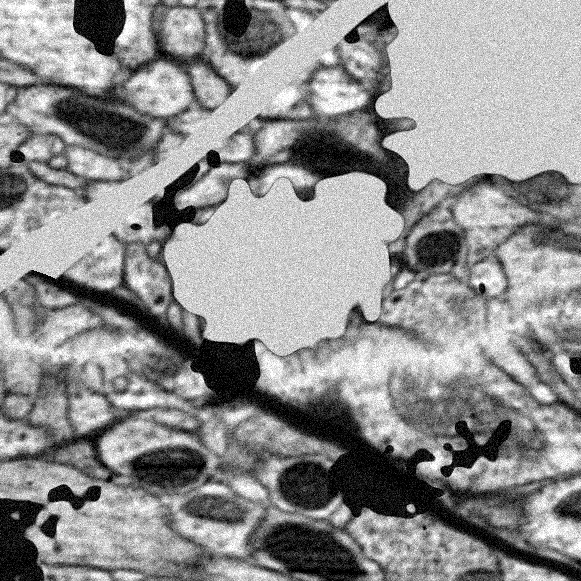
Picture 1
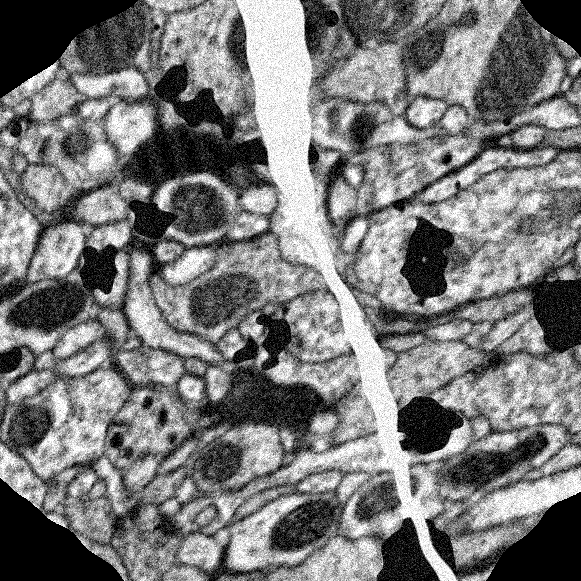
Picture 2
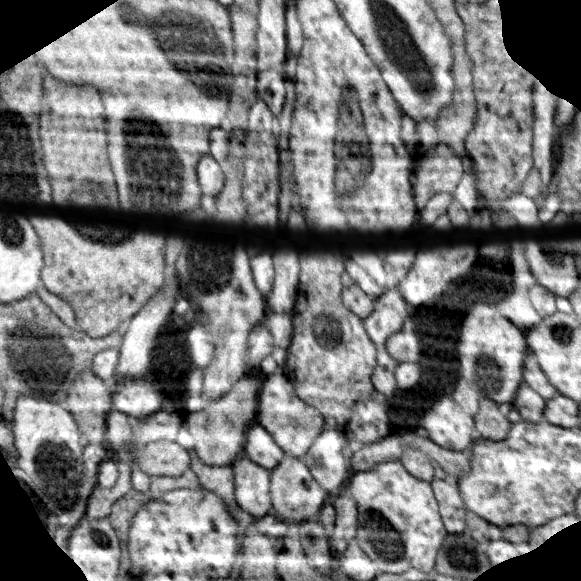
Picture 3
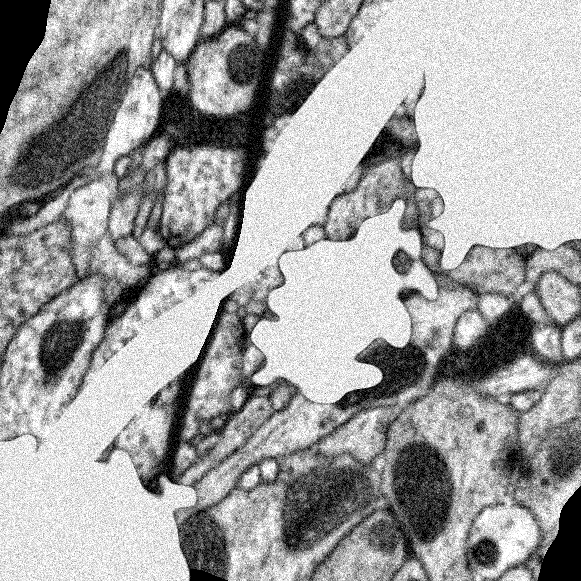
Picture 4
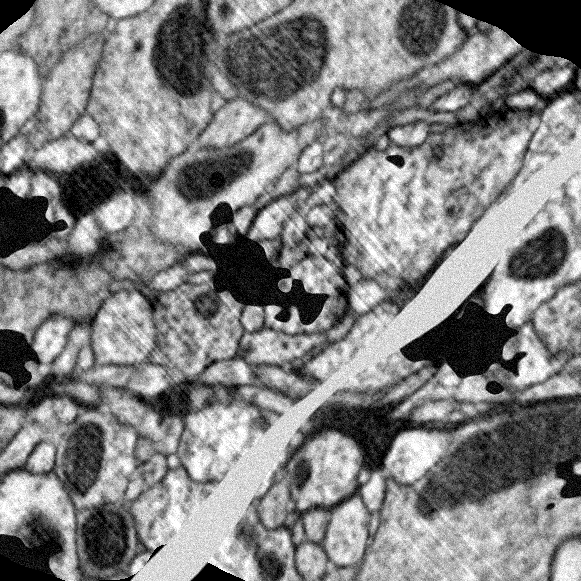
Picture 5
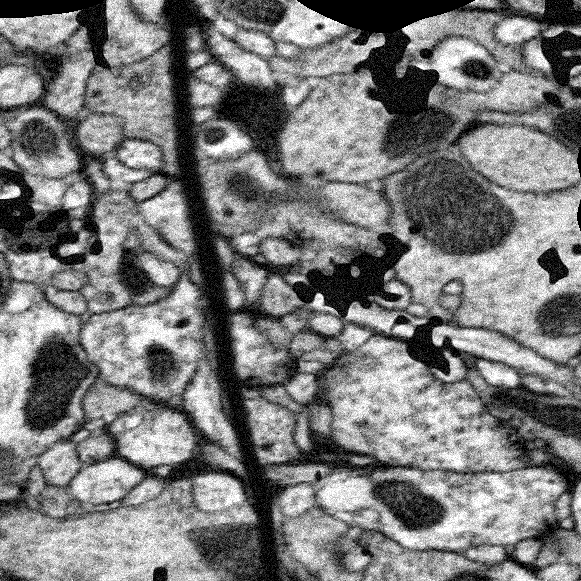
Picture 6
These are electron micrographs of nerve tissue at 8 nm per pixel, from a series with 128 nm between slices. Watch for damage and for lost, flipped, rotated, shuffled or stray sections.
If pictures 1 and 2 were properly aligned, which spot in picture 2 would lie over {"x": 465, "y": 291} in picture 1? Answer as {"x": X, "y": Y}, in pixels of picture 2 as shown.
{"x": 421, "y": 135}

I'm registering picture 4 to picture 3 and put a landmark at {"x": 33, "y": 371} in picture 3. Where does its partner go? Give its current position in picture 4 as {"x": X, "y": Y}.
{"x": 580, "y": 451}

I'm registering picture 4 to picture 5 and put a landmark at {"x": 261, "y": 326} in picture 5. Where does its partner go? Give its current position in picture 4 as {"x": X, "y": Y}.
{"x": 307, "y": 235}

